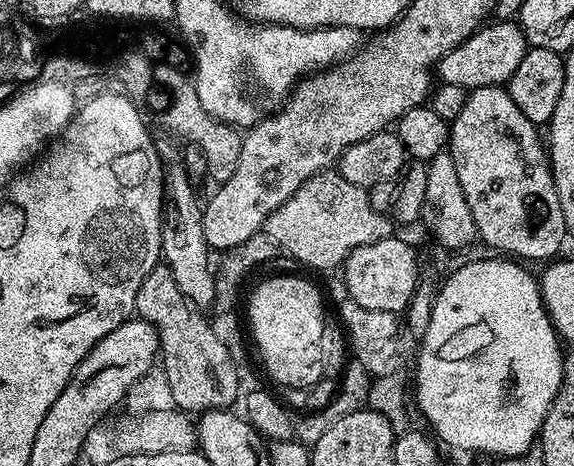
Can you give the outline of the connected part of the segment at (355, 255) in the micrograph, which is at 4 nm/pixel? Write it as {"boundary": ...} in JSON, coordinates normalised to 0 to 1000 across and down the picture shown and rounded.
{"boundary":[[[695,504],[667,509],[638,530],[613,536],[596,571],[605,635],[624,659],[645,659],[645,667],[679,667],[697,676],[706,670],[732,605],[735,579],[725,543]]]}

